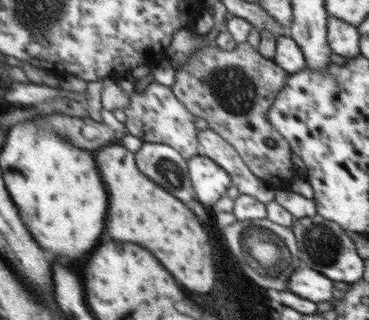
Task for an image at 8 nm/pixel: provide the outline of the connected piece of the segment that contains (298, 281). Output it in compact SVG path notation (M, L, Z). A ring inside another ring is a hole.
M305 265L292 272L287 286L290 292L314 303L335 300L338 296L334 281L330 281L328 277L314 269L308 269Z

